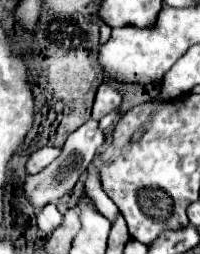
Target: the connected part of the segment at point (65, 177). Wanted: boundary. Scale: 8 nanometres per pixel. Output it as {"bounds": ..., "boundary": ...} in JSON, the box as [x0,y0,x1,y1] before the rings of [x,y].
{"bounds":[23,119,105,207],"boundary":[[[89,119],[85,125],[81,125],[77,131],[73,131],[63,145],[61,157],[57,161],[53,161],[53,165],[49,165],[47,169],[43,169],[37,175],[27,177],[23,189],[25,189],[25,195],[29,197],[29,201],[35,207],[43,207],[49,201],[55,201],[55,199],[63,197],[65,193],[69,193],[75,187],[75,183],[79,181],[79,177],[87,171],[89,163],[97,155],[97,149],[103,145],[103,141],[105,141],[105,131],[99,127],[99,121],[95,121],[95,119]]]}

